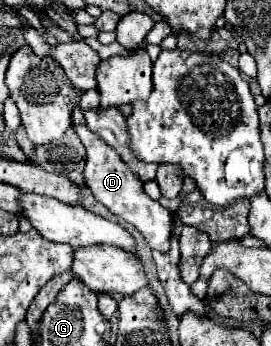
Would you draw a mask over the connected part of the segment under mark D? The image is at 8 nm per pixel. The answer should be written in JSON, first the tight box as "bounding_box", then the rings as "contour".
{"bounding_box":[74,125,172,251],"contour":[[[78,125],[78,127],[74,127],[74,131],[76,131],[76,135],[80,137],[80,141],[86,147],[84,179],[86,179],[86,187],[92,191],[92,195],[96,197],[96,201],[100,201],[102,205],[106,205],[120,219],[132,223],[146,237],[146,241],[148,241],[148,245],[152,249],[168,251],[168,239],[170,239],[170,233],[172,233],[172,217],[170,217],[170,211],[164,209],[158,201],[152,201],[144,193],[140,177],[94,131],[90,131],[86,125]]]}

